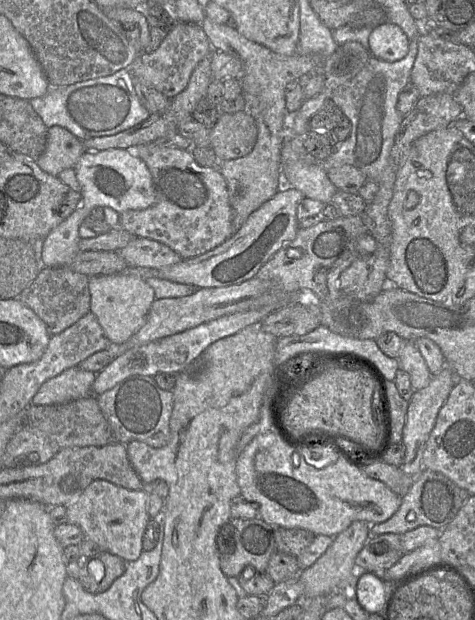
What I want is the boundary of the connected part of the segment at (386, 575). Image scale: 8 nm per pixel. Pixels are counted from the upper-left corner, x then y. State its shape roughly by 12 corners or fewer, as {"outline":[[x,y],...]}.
{"outline":[[439,539],[405,553],[379,575],[390,589],[442,560]]}

